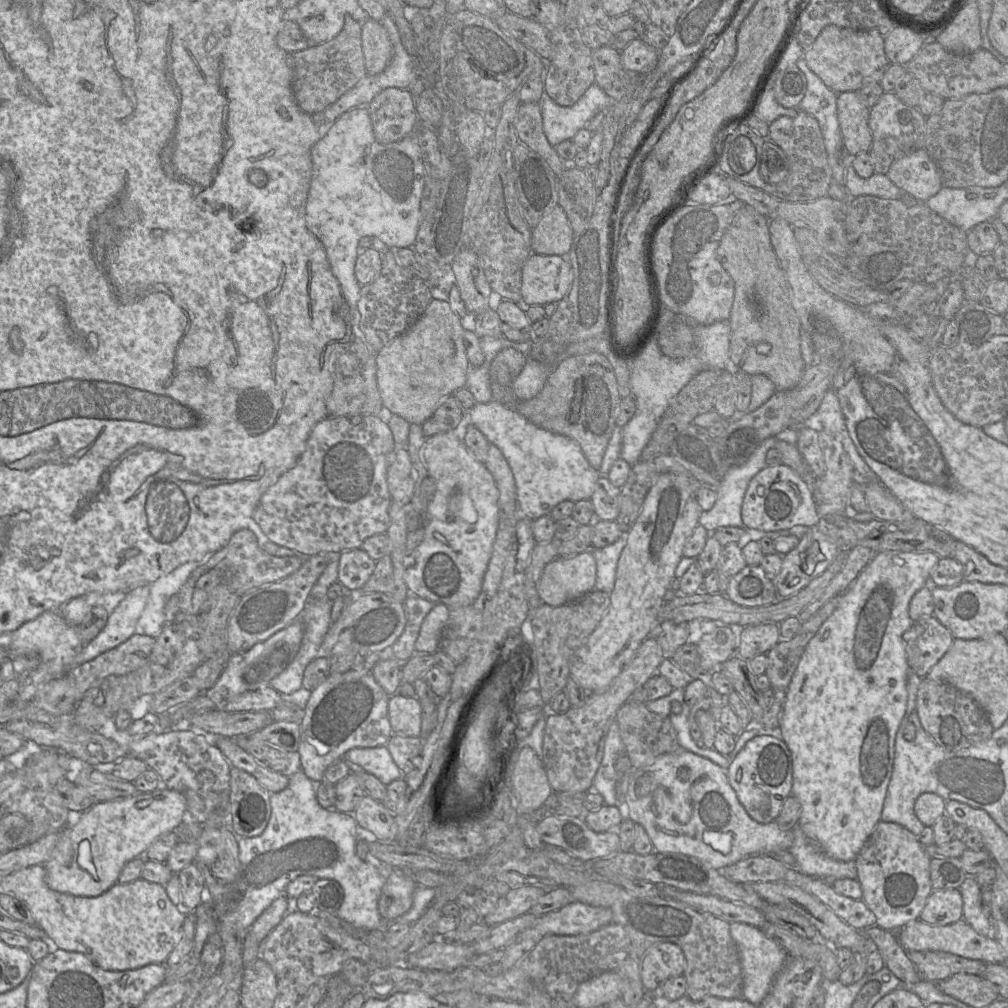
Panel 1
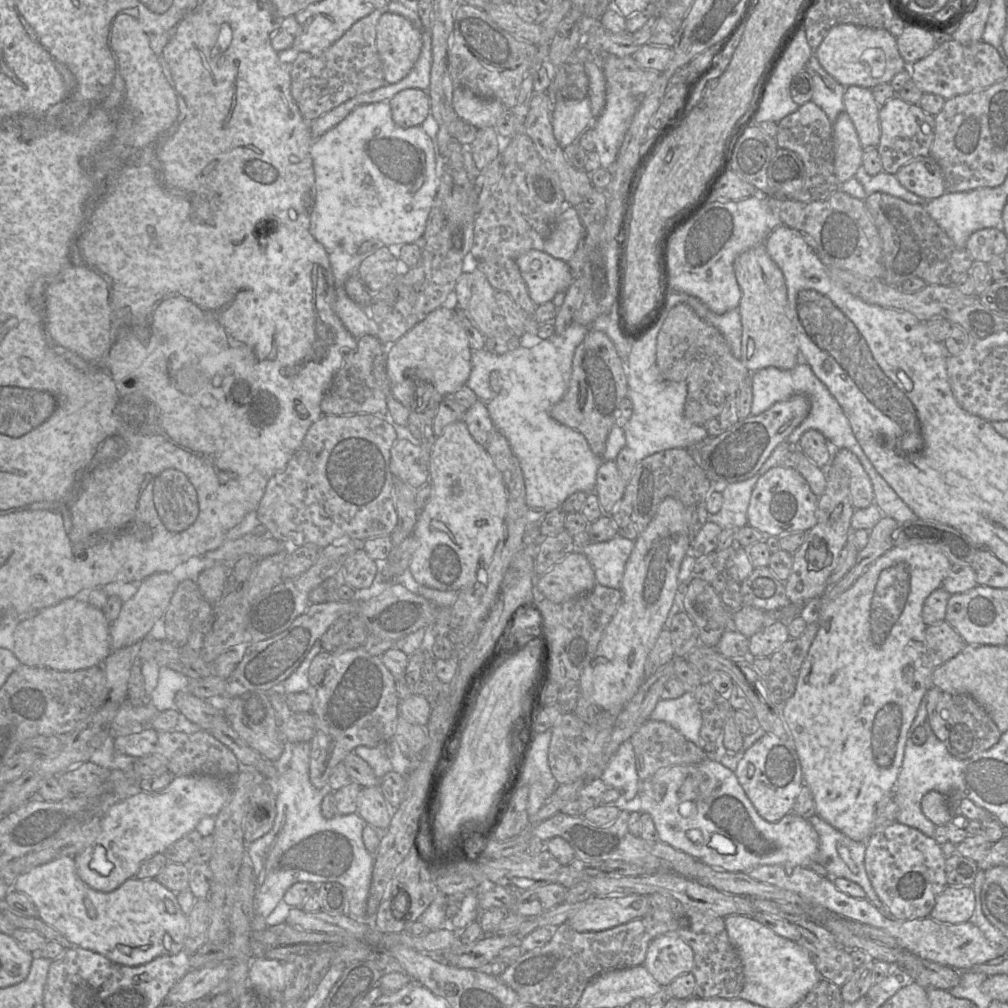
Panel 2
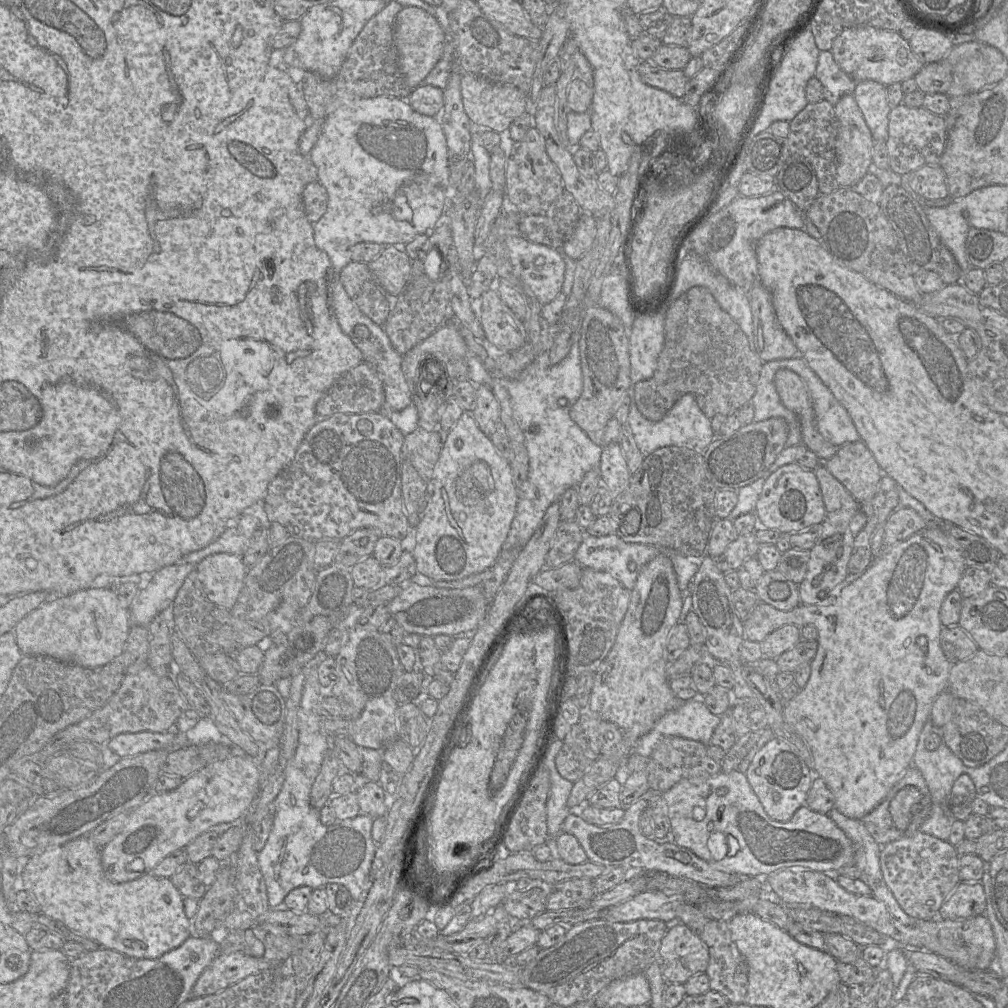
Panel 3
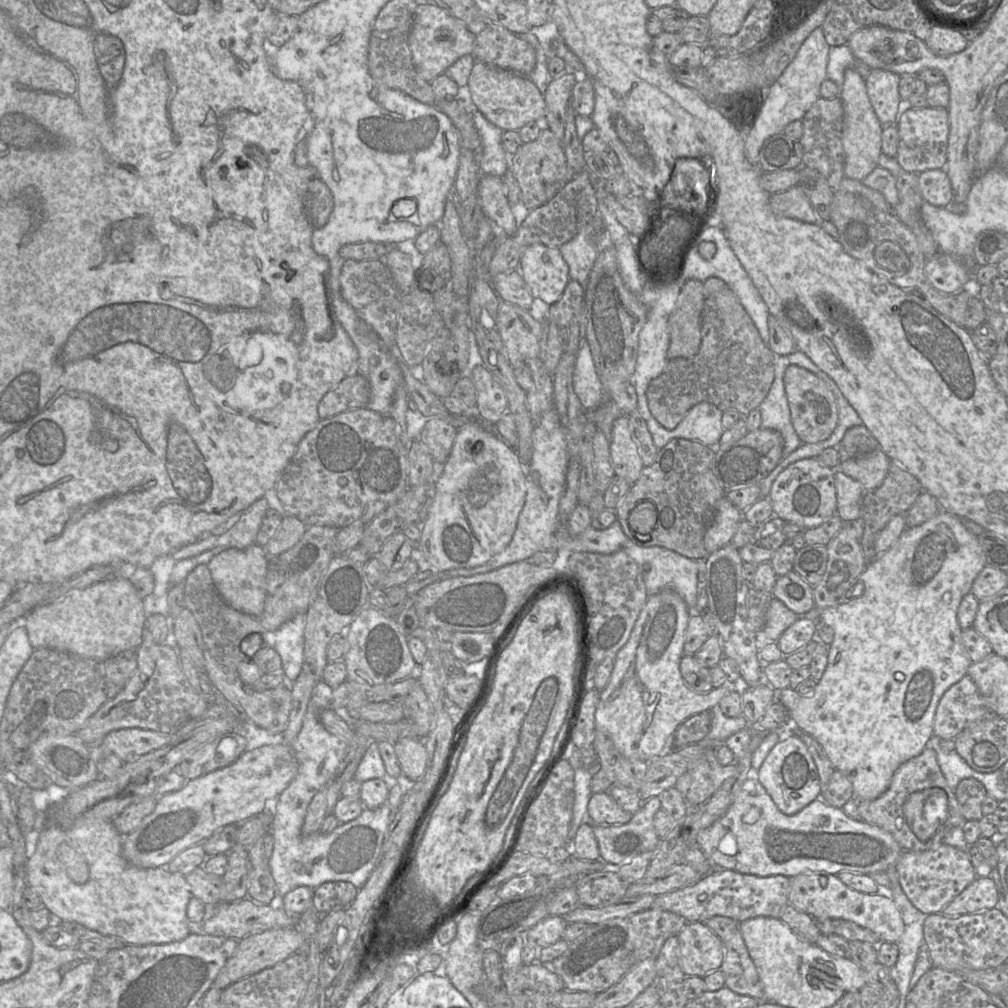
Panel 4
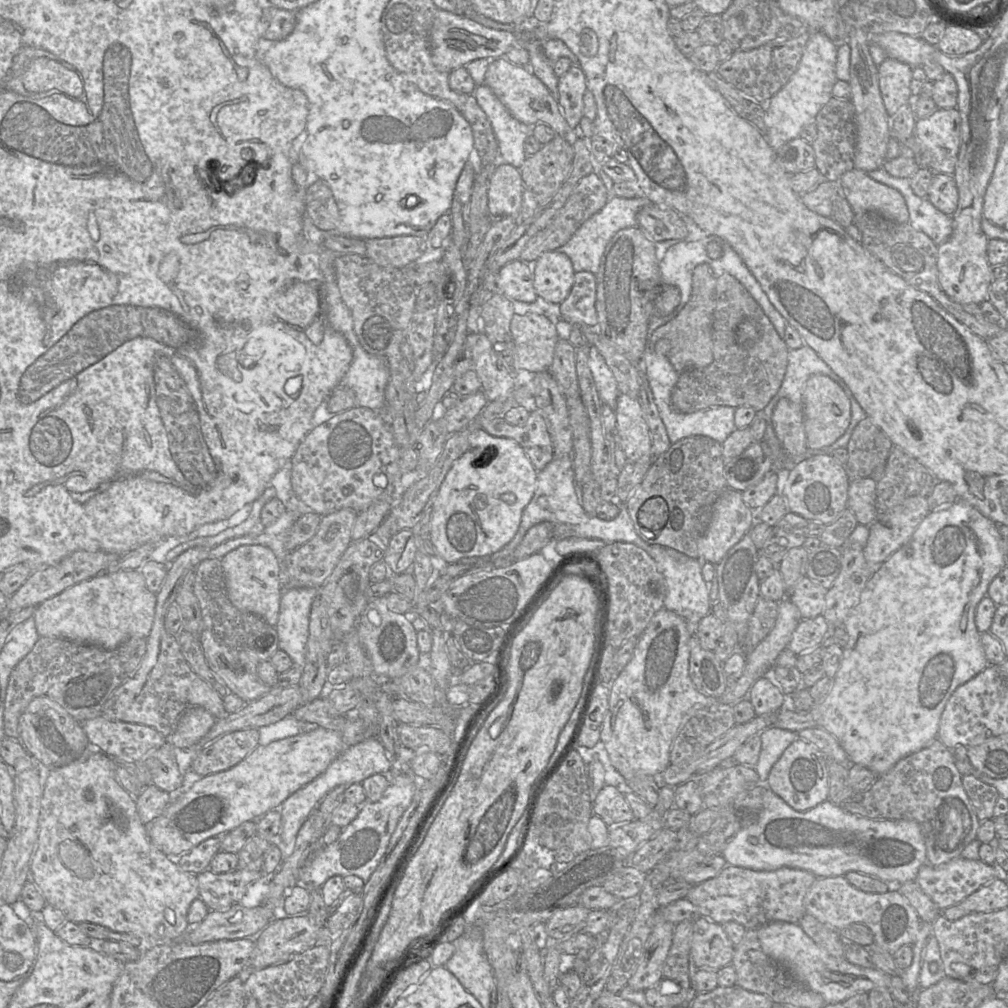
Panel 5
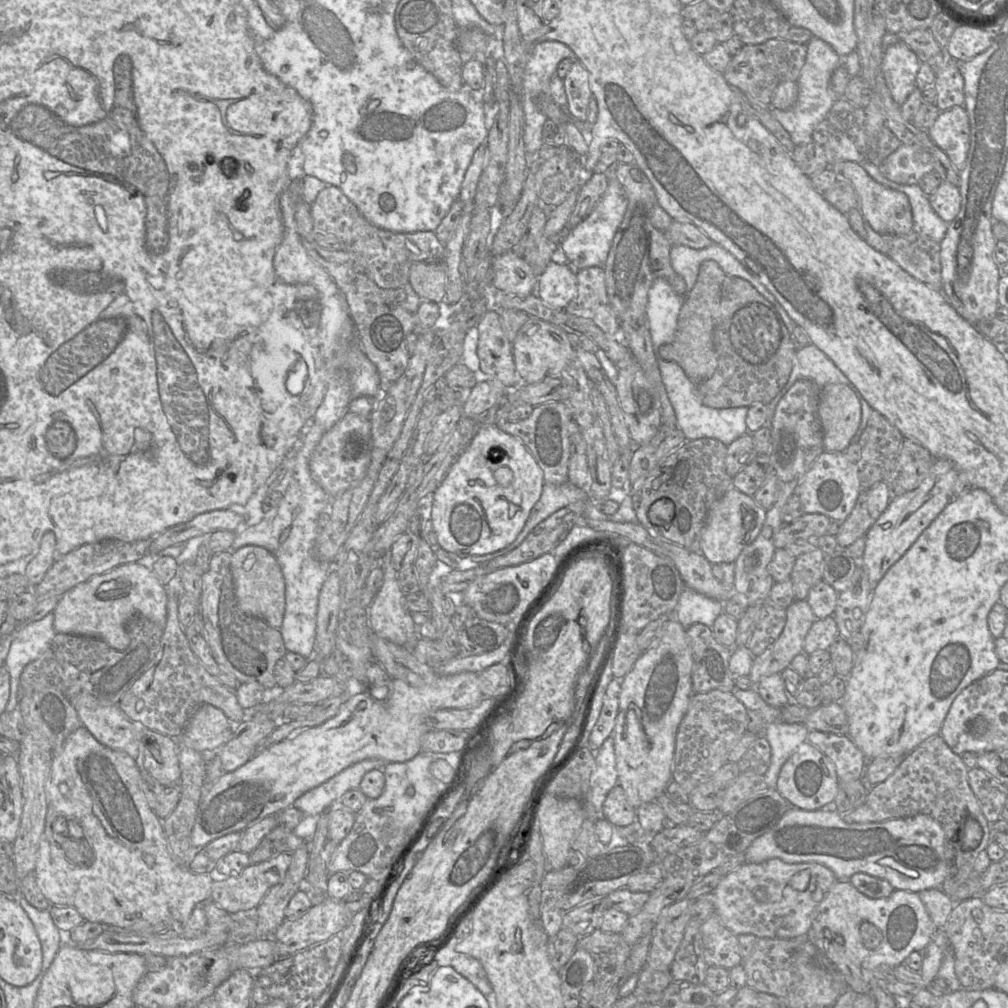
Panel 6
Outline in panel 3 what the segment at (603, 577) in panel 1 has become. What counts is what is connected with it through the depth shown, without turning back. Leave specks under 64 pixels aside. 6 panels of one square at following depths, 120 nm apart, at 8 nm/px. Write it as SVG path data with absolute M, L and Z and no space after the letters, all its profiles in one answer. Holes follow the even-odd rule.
M615 533L603 537L585 535L575 552L574 560L583 568L607 572L621 585L631 591L636 583L641 568L654 559L662 551L651 545L626 543Z

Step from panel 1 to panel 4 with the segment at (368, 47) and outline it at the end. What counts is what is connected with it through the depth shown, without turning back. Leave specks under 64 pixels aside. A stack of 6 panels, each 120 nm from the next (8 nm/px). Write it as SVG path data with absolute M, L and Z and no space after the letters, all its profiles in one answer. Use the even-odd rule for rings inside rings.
M418 5L408 37L408 44L415 69L423 80L431 83L460 57L472 54L474 43L474 35L467 29L462 20L453 17L437 5Z

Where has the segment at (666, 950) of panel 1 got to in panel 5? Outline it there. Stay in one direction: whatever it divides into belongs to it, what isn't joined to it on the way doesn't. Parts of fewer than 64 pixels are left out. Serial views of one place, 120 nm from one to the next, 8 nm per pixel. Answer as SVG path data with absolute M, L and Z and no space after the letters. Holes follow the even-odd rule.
M704 917L694 922L690 956L698 970L718 971L730 965L734 948L721 924Z

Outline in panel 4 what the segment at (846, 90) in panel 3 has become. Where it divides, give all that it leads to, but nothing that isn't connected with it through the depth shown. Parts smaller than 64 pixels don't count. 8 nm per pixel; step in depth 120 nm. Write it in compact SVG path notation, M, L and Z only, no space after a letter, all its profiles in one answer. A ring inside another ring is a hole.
M847 44L830 46L826 75L827 79L836 83L840 93L845 80L844 73L847 68L856 70L864 79L867 78L871 71L867 64L854 57Z

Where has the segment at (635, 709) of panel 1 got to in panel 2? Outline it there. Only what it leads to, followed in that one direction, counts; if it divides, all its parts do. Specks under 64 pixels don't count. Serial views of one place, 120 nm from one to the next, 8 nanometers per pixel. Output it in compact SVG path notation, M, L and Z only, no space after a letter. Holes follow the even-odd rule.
M648 719L629 740L635 752L637 773L641 781L659 769L674 765L698 764L707 759L707 752L687 740L679 731L663 721Z

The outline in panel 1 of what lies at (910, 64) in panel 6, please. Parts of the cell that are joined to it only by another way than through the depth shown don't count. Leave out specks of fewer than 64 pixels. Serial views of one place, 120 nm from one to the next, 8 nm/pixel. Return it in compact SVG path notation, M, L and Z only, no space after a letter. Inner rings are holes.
M858 91L837 94L837 116L845 153L855 156L868 152L872 145L870 108L860 100Z

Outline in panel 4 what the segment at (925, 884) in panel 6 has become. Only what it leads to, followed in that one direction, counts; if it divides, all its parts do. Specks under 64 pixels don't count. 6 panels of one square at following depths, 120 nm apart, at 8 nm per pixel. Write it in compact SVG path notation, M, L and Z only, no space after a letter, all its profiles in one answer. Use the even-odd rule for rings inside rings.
M747 779L734 795L727 812L698 834L697 847L717 869L728 869L758 877L782 875L789 878L814 872L832 875L841 872L886 872L890 867L895 867L903 853L889 832L864 821L852 819L841 808L830 806L821 799L816 799L796 814L784 814L757 779ZM753 809L759 809L759 818L754 823L745 822L745 815Z

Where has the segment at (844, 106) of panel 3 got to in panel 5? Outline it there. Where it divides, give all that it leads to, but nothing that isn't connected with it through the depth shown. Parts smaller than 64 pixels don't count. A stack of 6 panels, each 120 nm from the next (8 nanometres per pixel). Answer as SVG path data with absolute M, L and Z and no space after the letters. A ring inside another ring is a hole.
M851 28L847 43L851 48L850 79L851 102L854 105L857 125L857 141L854 168L871 172L881 168L886 160L890 139L890 116L888 115L879 87L878 66L870 54L870 35L861 28Z

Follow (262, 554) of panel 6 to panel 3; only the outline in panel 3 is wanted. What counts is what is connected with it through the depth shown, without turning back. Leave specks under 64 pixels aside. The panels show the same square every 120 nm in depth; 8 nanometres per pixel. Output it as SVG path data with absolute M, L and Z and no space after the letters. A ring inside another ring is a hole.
M217 553L196 564L195 571L209 600L230 611L238 599L248 569L240 556Z

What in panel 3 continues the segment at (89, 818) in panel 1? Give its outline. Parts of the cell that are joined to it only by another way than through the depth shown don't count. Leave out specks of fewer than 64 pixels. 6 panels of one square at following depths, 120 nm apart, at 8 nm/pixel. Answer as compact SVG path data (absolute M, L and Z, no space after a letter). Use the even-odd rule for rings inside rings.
M246 754L211 763L183 779L172 791L153 793L130 812L122 831L101 848L106 878L115 883L137 879L214 825L238 823L260 788L259 762Z

